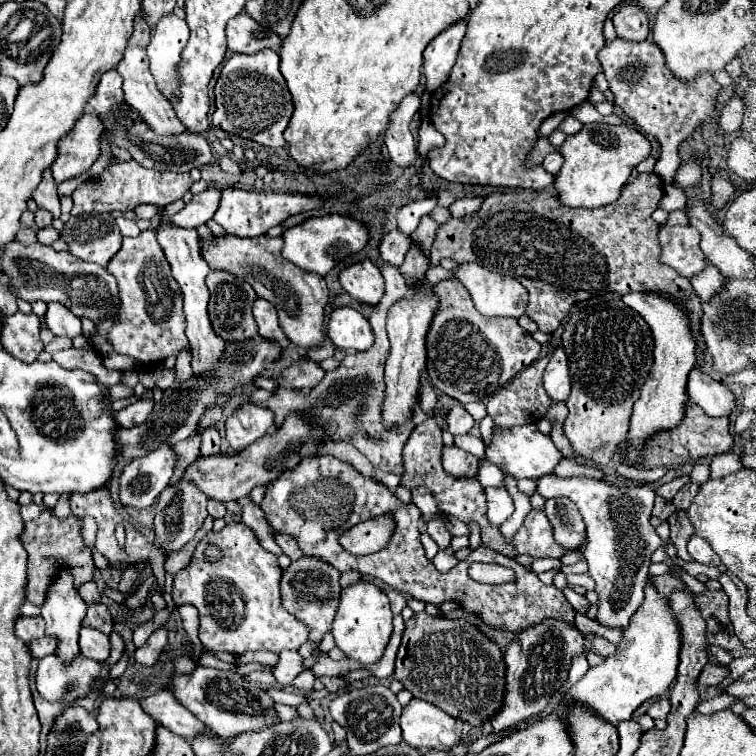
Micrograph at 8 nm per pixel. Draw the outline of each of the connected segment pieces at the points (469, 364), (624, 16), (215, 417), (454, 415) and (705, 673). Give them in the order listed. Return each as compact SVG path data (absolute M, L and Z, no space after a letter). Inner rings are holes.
M457 279L439 281L435 291L439 291L443 303L427 335L427 375L439 391L461 403L481 401L539 357L541 345L519 327L517 319L481 315L475 311L469 291Z
M631 3L621 5L621 9L613 15L613 25L617 37L623 37L627 41L643 41L649 35L647 13Z
M213 406L207 409L200 421L200 432L203 432L206 428L215 425L222 417L222 408Z
M455 405L453 409L449 409L449 417L447 417L447 425L449 431L453 435L465 435L471 431L471 427L475 425L473 417L463 409L463 405Z
M707 663L707 665L701 669L701 675L699 675L697 683L699 683L699 685L719 685L727 675L729 675L729 669L725 669L725 667L715 667L715 665Z

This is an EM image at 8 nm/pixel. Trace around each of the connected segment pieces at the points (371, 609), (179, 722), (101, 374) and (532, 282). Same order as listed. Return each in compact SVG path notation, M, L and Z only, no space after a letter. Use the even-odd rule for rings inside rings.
M361 579L357 585L343 589L339 611L335 615L331 633L335 637L337 647L347 655L347 659L353 659L363 665L371 665L371 663L381 661L381 657L385 653L385 647L387 647L387 643L391 639L391 631L393 631L391 619L393 619L393 613L391 613L385 591L379 589L377 585L373 585L371 581Z
M161 689L147 699L141 699L139 703L149 717L153 717L157 723L177 733L179 737L191 739L191 735L197 735L199 731L209 731L207 727L203 727L203 723L199 723L199 719L195 719L195 715L191 715L191 711L179 707L179 703L171 699L167 689Z
M67 349L67 351L59 351L53 355L53 361L59 363L63 369L81 369L91 373L103 387L111 387L115 383L121 381L121 371L109 371L105 369L103 361L99 361L99 355L95 351L87 351L87 349Z
M641 173L633 183L627 183L621 191L621 197L609 205L597 209L567 207L559 197L547 191L513 191L513 193L493 193L489 195L477 213L463 219L449 219L437 229L435 243L431 247L431 265L439 265L441 259L449 257L457 263L477 263L487 267L493 273L501 273L517 279L529 291L529 303L525 315L531 317L539 331L553 333L561 321L567 317L569 309L577 301L585 301L593 295L603 293L659 293L677 301L687 313L691 335L697 343L697 367L703 365L703 339L701 339L701 301L693 291L691 283L683 279L671 267L659 263L659 243L657 231L659 225L651 219L651 213L657 209L659 199L663 197L663 183L657 173Z

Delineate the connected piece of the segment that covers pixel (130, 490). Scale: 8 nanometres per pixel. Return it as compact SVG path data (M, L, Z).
M159 447L151 455L133 459L119 475L119 501L125 507L145 509L161 495L173 475L175 455L171 447Z

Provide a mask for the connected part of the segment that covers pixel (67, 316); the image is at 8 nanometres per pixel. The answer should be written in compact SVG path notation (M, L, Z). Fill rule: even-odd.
M49 303L47 315L45 315L45 323L59 337L73 339L73 337L81 335L79 317L75 317L71 311L67 311L67 307L63 307L61 303Z

